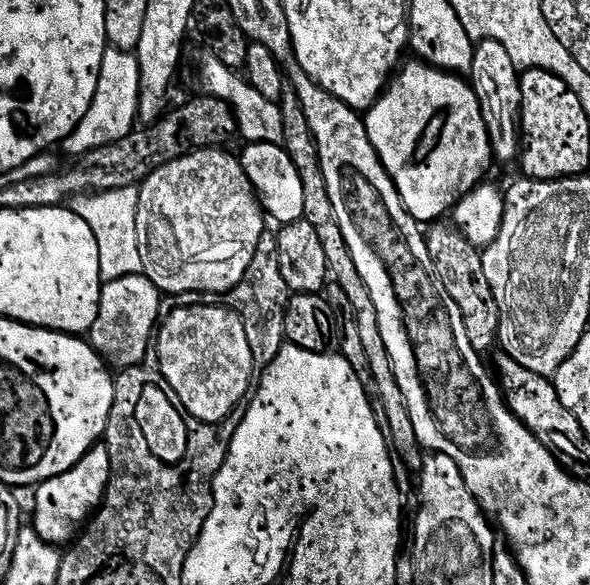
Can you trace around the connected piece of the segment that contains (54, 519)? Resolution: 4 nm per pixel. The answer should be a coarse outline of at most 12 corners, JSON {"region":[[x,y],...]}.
{"region":[[110,452],[36,486],[34,528],[57,548],[103,502]]}

